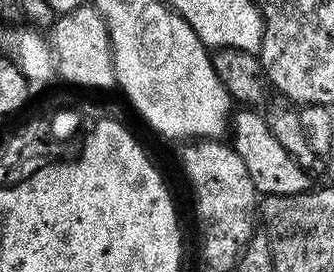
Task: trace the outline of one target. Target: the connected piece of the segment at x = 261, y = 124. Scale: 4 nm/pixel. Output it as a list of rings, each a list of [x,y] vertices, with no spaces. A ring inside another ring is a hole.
[[[251,107],[240,108],[234,114],[229,141],[237,151],[237,155],[241,155],[242,161],[245,162],[245,168],[249,171],[249,179],[253,179],[256,194],[297,195],[306,193],[312,188],[312,174],[301,168],[293,159],[293,155],[289,155],[289,151],[285,151],[285,147],[277,143],[273,131],[269,131],[266,116],[262,112]]]

